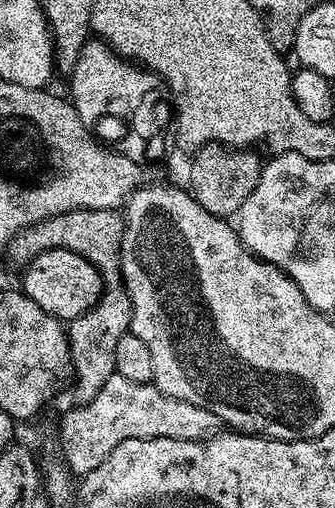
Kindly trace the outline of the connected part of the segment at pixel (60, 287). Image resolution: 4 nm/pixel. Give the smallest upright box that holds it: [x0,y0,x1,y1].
[22,249,102,322]

